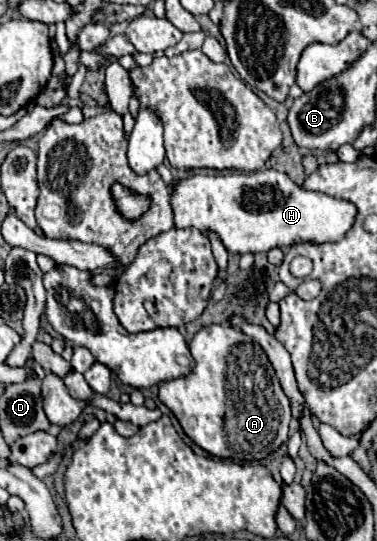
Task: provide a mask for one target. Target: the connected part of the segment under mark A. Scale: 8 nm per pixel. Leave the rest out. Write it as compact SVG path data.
M212 323L202 327L188 347L194 357L194 369L186 377L160 383L158 393L160 401L180 421L184 433L198 447L222 459L260 461L278 449L288 439L292 413L290 401L286 393L282 393L278 377L262 347L254 345L252 337L246 337L230 323Z

